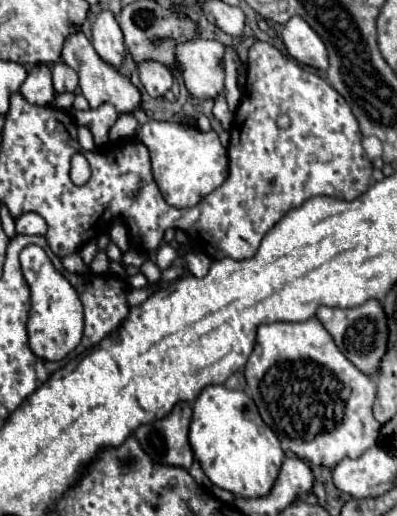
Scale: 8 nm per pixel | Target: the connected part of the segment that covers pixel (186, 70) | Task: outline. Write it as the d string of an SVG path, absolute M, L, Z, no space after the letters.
M193 39L175 49L181 77L189 93L197 99L217 99L225 95L225 45L209 39Z

